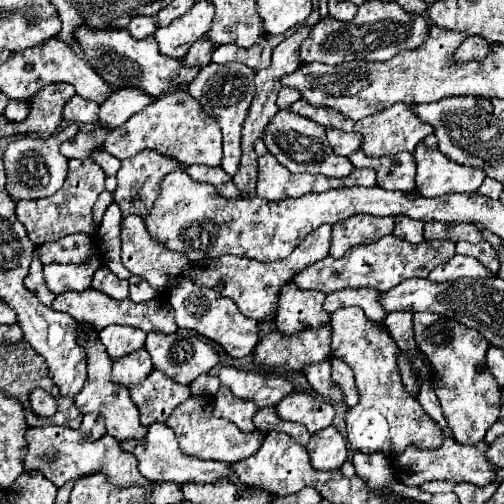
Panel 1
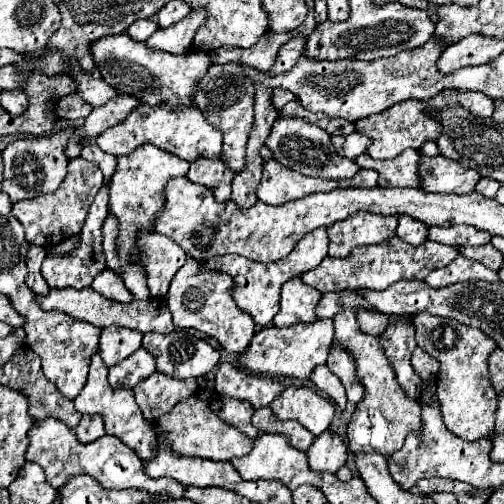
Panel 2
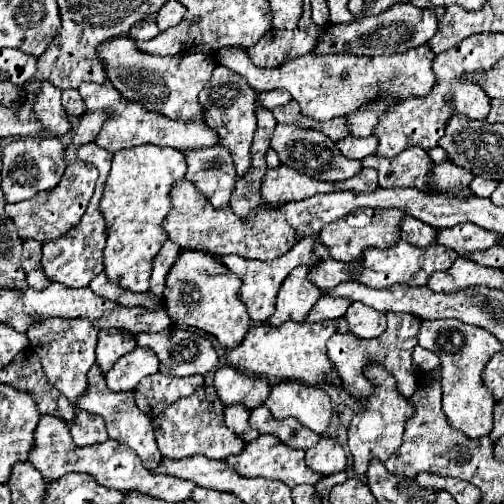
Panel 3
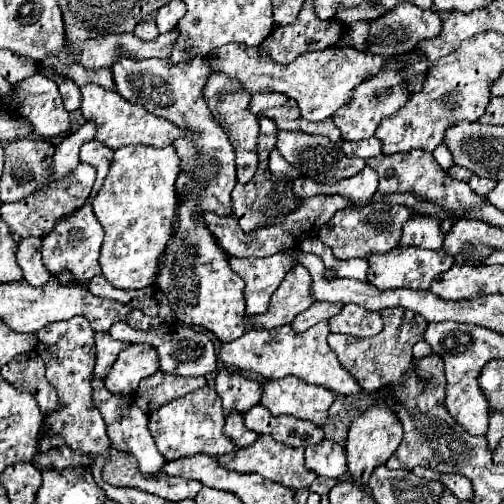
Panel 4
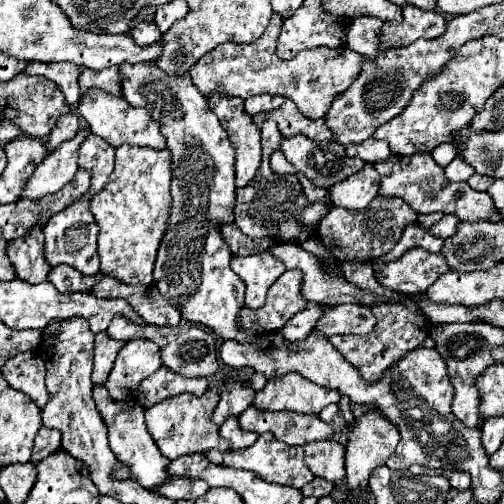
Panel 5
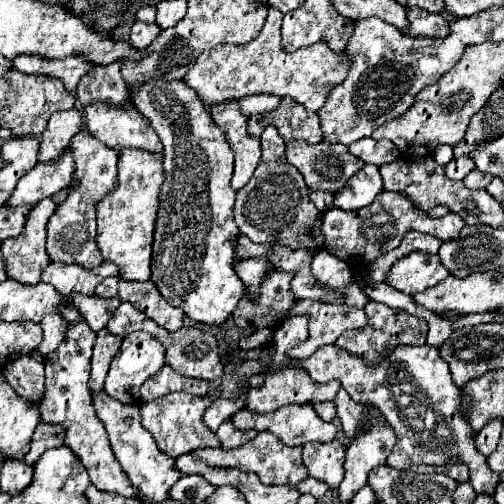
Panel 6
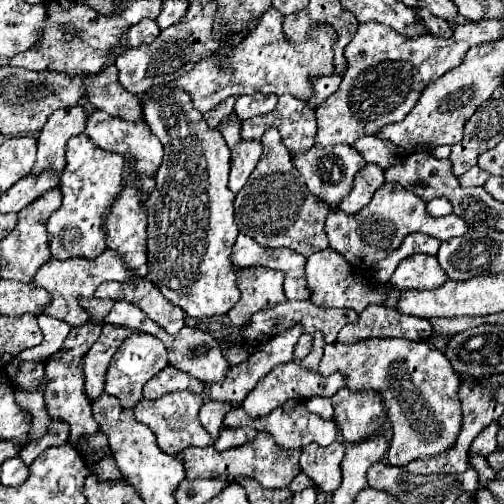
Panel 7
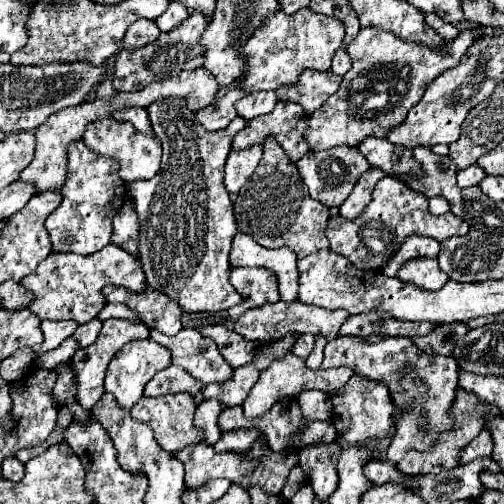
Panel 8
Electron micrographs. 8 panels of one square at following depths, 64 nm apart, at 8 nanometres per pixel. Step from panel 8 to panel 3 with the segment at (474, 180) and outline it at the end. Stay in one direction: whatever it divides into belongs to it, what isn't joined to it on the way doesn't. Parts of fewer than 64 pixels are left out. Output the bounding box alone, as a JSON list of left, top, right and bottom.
[472,176,498,198]

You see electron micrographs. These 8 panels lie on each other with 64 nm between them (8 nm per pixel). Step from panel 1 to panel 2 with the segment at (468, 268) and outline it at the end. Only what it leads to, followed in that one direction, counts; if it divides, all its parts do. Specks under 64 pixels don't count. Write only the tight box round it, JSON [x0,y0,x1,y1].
[426,256,498,288]

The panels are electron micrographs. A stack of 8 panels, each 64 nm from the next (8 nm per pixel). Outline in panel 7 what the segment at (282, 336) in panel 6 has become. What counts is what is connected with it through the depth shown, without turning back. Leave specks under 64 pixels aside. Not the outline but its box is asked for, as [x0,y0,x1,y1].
[210,324,304,406]

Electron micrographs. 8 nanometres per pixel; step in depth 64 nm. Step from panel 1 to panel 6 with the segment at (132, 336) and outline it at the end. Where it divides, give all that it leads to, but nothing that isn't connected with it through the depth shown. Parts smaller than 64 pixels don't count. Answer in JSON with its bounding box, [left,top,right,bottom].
[90,330,122,392]

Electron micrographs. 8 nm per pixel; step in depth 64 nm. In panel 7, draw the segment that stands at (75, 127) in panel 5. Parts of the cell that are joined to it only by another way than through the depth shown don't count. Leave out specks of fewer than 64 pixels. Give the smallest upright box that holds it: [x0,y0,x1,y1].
[32,106,88,174]

